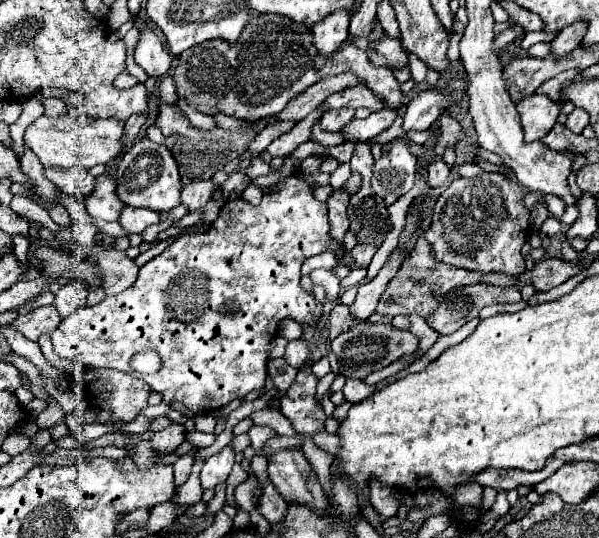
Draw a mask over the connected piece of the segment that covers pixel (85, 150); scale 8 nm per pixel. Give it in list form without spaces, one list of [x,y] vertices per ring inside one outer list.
[[[65,114],[53,120],[47,116],[39,116],[25,130],[25,144],[39,156],[43,166],[91,168],[95,164],[109,164],[111,160],[119,158],[119,154],[125,148],[125,128],[123,122],[115,118],[87,118],[87,116],[73,118]]]

